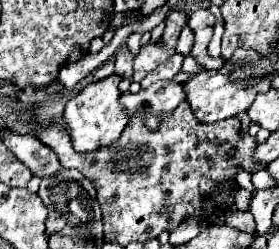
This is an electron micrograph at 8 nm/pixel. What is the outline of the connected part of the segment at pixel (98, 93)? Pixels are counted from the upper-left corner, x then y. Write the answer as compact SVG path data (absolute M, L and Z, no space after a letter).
M112 74L104 80L88 84L78 96L68 100L64 118L66 118L66 128L70 130L72 136L72 144L78 152L92 152L98 150L100 146L106 146L108 142L114 142L128 126L128 112L120 104L118 82L120 74Z

